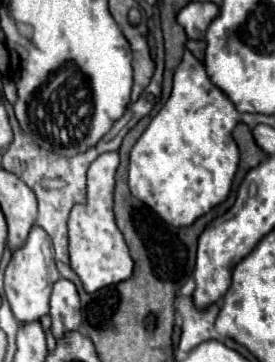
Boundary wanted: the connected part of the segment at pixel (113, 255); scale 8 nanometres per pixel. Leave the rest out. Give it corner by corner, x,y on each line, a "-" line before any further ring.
104,152
100,154
88,168
88,196
84,204
76,204
70,210
68,232
70,232
70,264
72,270
80,276
84,290
88,294
106,288
110,284
118,284
132,276
132,258
128,246
124,242
122,232
116,226
114,212
112,212
112,192
114,192
114,174
118,168
118,152

